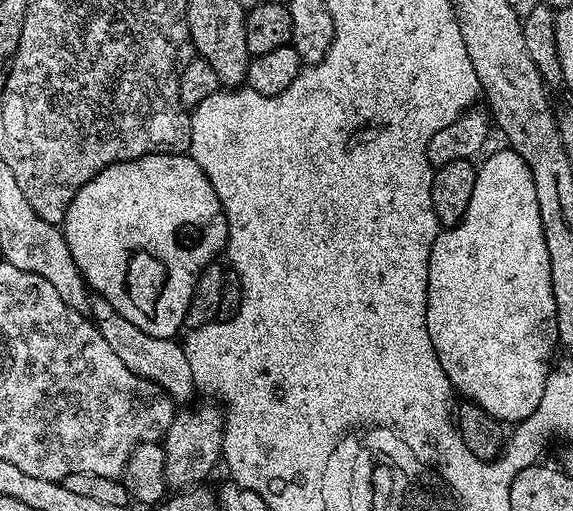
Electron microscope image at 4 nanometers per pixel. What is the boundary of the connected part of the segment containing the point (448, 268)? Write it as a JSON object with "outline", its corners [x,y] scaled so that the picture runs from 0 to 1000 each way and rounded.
{"outline":[[[892,292],[866,295],[843,321],[831,329],[827,380],[820,386],[820,401],[808,429],[792,444],[770,450],[750,487],[750,519],[747,521],[747,587],[743,589],[743,644],[750,652],[750,667],[757,675],[757,691],[798,767],[810,771],[818,789],[832,789],[848,808],[871,820],[881,832],[914,826],[932,800],[939,800],[939,785],[946,785],[946,769],[956,755],[956,728],[965,716],[963,693],[972,693],[970,607],[967,605],[967,566],[960,558],[960,495],[953,495],[949,458],[946,456],[946,425],[939,417],[939,378],[932,378],[932,346],[925,346],[925,331]]]}

